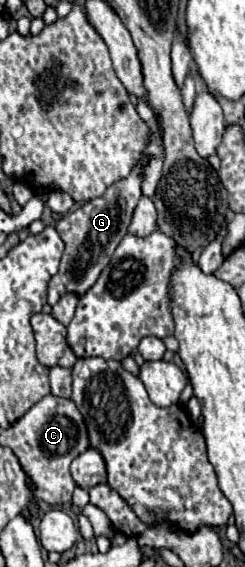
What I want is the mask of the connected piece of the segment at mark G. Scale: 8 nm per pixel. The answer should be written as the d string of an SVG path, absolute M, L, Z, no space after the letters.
M135 167L127 179L113 183L103 193L103 197L83 203L81 207L65 213L57 221L55 229L65 243L65 253L61 257L59 273L49 281L49 301L59 301L67 293L83 297L93 287L93 283L97 281L101 271L107 267L113 251L117 249L117 245L125 237L133 209L135 209L139 197L143 195L139 171L141 171L141 167Z

